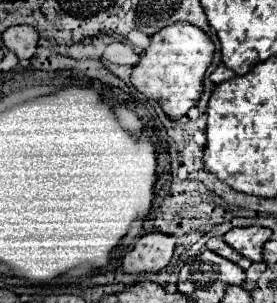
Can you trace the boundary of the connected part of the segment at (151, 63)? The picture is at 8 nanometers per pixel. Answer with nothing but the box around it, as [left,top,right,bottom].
[130,22,214,120]

